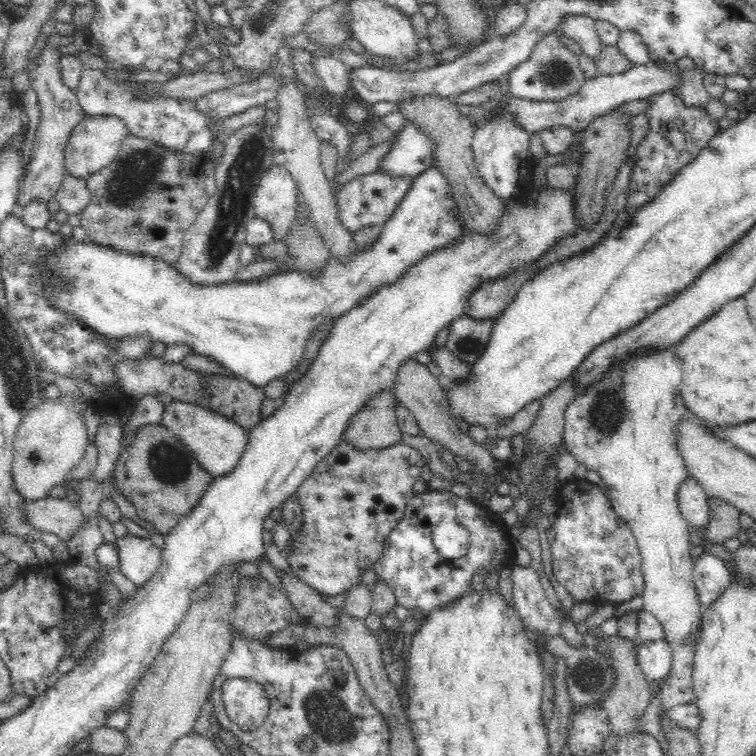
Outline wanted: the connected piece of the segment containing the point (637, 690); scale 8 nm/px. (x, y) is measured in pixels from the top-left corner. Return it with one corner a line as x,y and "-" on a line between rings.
619,636
611,637
611,652
613,652
614,660
612,667
616,678
609,694
602,700
602,709
606,713
611,736
624,736
624,734
642,733
640,729
640,718
646,714
648,706
651,702
651,686
653,685
644,673
640,670
635,659
635,642
624,640

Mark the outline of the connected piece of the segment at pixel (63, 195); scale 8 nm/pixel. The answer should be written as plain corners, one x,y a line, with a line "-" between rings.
65,169
61,176
61,183
55,192
60,209
68,214
80,214
82,209
90,202
91,192
87,187
87,178
74,176

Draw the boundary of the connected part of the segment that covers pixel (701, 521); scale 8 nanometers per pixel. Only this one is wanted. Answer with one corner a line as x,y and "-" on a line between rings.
690,477
679,486
678,504
681,515
688,521
690,529
701,529
710,520
709,495
704,487

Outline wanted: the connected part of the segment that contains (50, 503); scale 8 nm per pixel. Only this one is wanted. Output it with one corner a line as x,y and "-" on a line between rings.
51,497
28,501
26,506
28,525
41,532
56,534
66,542
86,522
86,515
76,501
64,497

